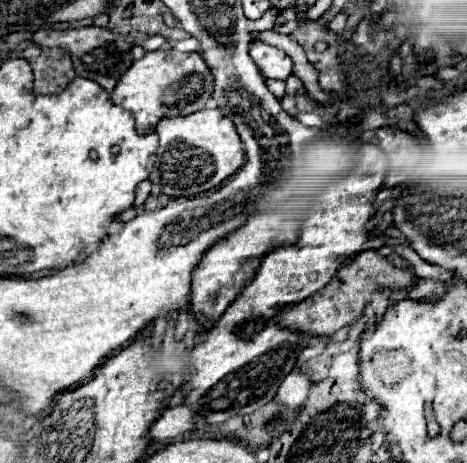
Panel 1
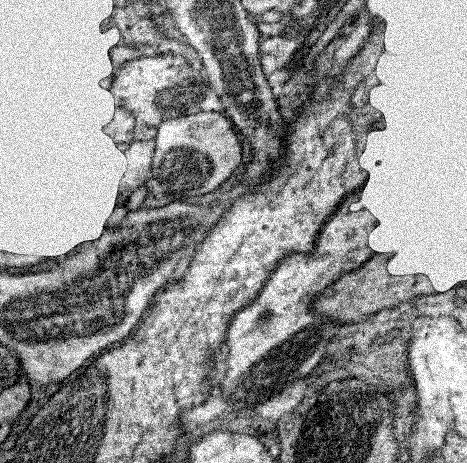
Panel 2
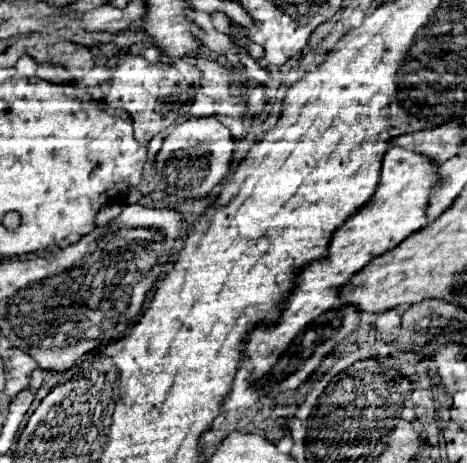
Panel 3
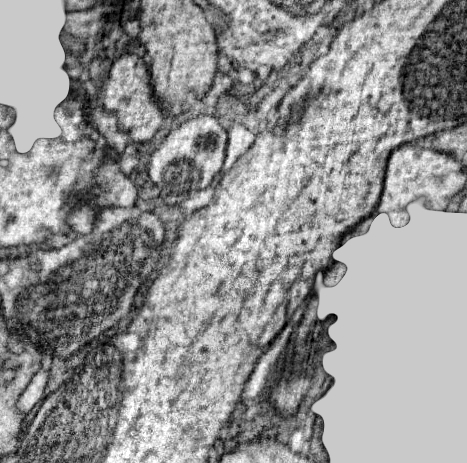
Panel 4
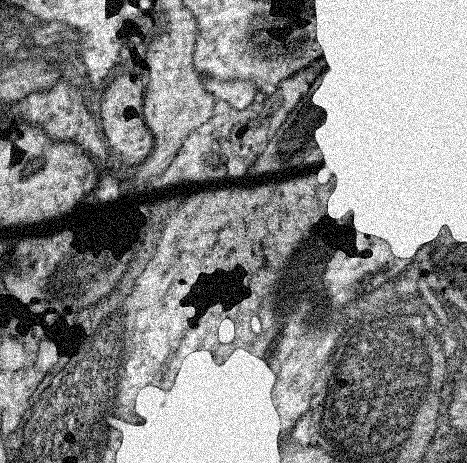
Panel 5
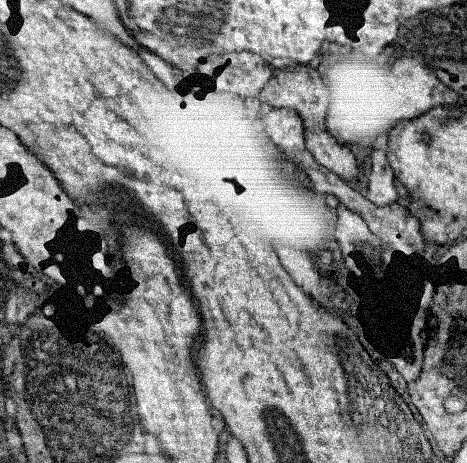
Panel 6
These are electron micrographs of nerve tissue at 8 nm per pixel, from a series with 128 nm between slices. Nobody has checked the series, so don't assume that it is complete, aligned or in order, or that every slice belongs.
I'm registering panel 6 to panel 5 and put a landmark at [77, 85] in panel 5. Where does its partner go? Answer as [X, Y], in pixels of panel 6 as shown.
[392, 70]

